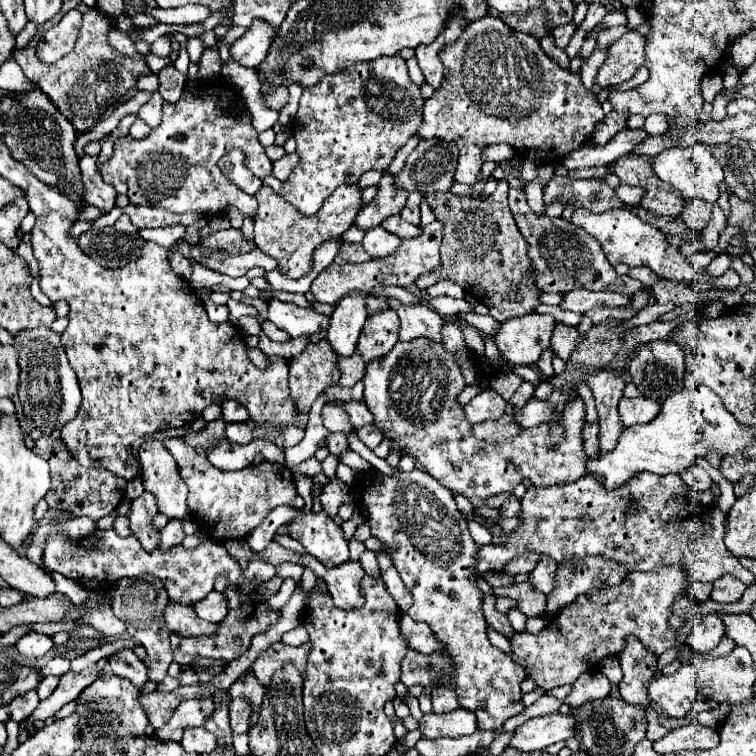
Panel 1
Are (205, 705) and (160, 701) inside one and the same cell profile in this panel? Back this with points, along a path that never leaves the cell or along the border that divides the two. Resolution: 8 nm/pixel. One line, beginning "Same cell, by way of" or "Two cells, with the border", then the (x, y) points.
Two cells, with the border (155, 729), (166, 724), (166, 719), (170, 718), (170, 715), (173, 714), (181, 702), (188, 699), (197, 699)

